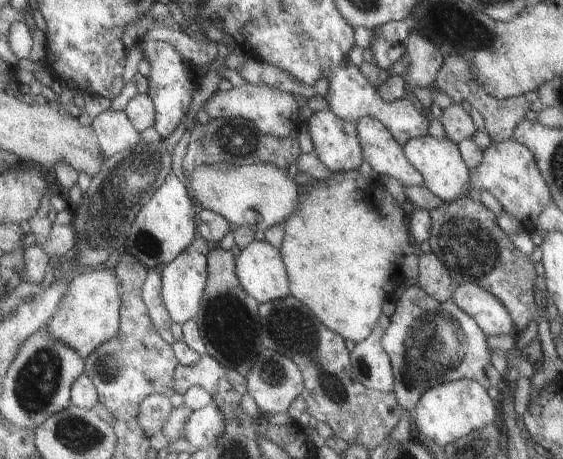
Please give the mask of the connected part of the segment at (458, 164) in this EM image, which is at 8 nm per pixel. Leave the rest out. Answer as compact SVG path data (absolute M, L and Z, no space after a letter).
M431 135L412 138L403 146L403 152L413 168L423 176L424 185L443 202L451 202L469 193L469 168L462 159L458 144Z

